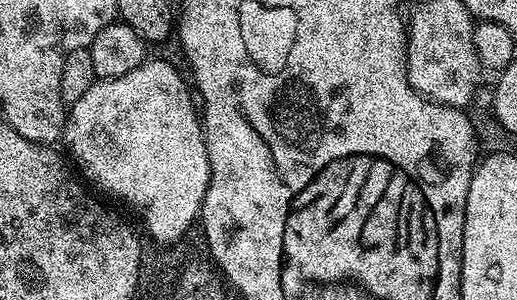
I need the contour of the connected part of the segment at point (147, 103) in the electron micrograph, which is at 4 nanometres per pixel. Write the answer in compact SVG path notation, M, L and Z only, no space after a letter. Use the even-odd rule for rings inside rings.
M146 60L142 66L135 68L131 72L127 72L127 76L119 76L118 78L106 78L93 83L91 88L87 88L87 92L83 92L83 96L79 96L79 100L75 100L67 110L65 119L65 132L63 135L63 146L69 149L68 157L77 161L77 166L82 170L85 178L96 179L98 182L112 188L115 192L122 193L123 196L129 197L129 202L137 205L138 210L143 211L147 215L147 225L153 226L153 234L159 236L185 236L192 228L193 222L198 221L201 201L205 199L205 189L209 187L209 157L207 156L207 148L205 147L205 131L202 123L199 121L199 114L193 111L193 102L195 106L195 98L185 87L182 71L171 68L171 64L160 60Z

